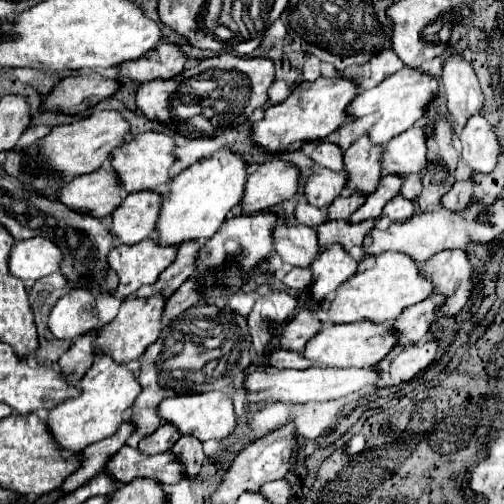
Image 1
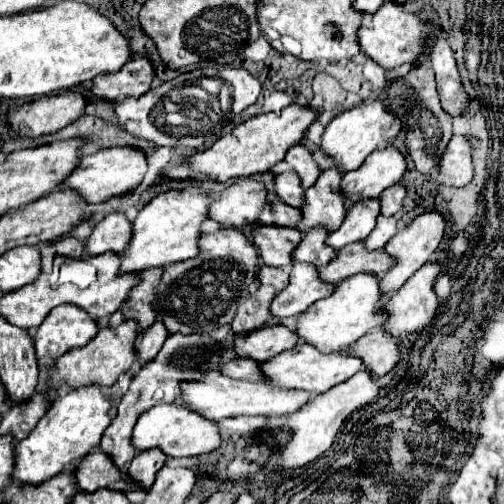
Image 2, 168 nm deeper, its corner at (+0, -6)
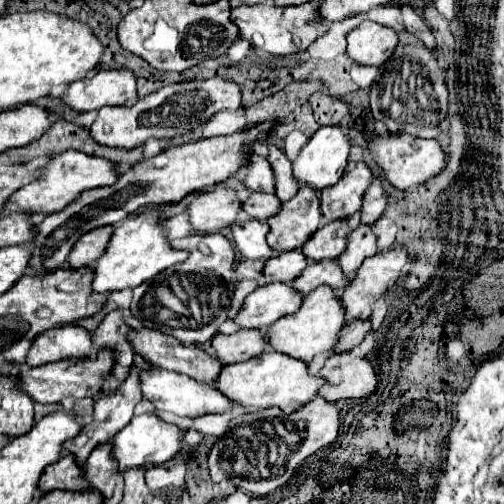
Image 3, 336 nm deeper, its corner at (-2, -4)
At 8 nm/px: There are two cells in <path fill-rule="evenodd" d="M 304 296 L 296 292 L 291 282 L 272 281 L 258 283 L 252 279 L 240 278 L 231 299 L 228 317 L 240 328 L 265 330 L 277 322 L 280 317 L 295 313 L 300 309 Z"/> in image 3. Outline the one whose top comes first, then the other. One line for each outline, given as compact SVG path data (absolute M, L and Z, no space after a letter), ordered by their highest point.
M240 278L236 283L236 289L231 299L231 305L228 313L229 318L237 318L239 312L246 301L246 298L250 293L254 293L256 289L260 287L261 283L256 282L252 279Z
M272 281L261 283L260 287L254 293L250 293L239 312L239 316L234 318L234 323L240 328L265 330L277 322L280 317L295 313L300 309L304 296L296 292L291 282Z

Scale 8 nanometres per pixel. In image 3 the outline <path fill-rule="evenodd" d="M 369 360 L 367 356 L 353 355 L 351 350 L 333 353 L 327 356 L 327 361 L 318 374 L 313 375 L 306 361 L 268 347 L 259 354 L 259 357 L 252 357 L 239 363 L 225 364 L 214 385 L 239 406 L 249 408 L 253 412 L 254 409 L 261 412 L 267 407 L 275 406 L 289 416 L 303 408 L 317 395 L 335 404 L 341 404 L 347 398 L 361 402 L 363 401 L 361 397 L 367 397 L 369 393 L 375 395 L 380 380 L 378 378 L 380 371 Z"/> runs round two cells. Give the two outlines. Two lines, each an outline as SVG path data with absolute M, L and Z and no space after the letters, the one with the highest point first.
M268 347L259 354L259 357L252 357L239 363L225 364L214 385L239 406L249 408L253 412L254 409L261 412L267 407L275 406L289 416L315 399L321 388L327 385L327 379L320 377L319 374L313 375L307 366L306 361Z
M351 350L328 355L318 372L320 377L327 379L327 385L318 395L335 404L341 404L347 398L361 402L361 397L367 397L369 393L375 395L380 371L369 360L367 356L353 355Z

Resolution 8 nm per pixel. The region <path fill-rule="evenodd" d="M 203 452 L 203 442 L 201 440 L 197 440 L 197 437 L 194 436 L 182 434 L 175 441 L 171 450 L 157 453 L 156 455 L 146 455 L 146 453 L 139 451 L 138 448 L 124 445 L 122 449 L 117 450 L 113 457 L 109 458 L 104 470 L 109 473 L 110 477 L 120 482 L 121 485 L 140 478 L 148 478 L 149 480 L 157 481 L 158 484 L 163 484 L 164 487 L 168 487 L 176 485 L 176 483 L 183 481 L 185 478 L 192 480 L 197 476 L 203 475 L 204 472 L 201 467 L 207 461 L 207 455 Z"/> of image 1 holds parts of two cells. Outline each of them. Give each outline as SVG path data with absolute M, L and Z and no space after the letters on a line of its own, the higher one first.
M182 434L175 441L170 451L181 461L183 475L187 479L192 480L197 476L203 475L204 472L201 470L201 467L207 461L207 455L203 453L203 442L197 440L197 437Z
M129 445L117 450L117 453L106 462L104 470L121 485L140 478L148 478L168 487L186 478L183 475L181 461L172 451L146 455Z

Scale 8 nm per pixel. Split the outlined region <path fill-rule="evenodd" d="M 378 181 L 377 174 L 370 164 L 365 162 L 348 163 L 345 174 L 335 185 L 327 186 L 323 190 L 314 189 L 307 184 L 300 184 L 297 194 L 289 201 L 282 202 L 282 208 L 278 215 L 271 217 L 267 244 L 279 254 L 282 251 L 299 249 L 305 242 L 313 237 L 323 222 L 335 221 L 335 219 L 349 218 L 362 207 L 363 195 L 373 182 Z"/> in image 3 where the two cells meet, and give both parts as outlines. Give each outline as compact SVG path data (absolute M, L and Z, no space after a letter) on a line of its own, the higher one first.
M353 161L348 163L345 174L338 183L320 190L323 222L349 218L360 211L363 195L376 181L377 174L370 164Z
M300 184L297 194L282 202L278 215L271 217L267 244L279 254L282 251L299 249L313 237L323 224L320 190Z

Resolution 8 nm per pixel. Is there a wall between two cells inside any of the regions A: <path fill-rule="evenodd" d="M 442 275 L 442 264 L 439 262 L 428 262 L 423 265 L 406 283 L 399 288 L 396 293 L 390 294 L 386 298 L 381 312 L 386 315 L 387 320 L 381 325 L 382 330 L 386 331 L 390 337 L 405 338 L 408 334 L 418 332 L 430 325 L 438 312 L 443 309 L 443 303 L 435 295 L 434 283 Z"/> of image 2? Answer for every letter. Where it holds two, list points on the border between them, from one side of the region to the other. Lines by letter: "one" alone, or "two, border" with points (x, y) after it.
A: one

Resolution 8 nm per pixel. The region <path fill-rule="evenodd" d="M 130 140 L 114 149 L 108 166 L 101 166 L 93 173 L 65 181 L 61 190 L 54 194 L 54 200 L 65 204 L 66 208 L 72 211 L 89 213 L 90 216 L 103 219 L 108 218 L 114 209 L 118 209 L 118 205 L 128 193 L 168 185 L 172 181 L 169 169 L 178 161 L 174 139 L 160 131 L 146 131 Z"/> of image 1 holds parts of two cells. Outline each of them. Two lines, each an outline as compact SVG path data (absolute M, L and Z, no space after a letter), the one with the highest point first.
M146 131L133 136L130 140L123 146L118 146L118 149L114 149L109 164L112 172L118 176L122 188L132 193L168 185L172 181L169 169L178 161L174 139L160 131Z
M108 165L65 181L61 190L54 194L54 200L72 211L103 219L118 209L126 195L128 192Z

